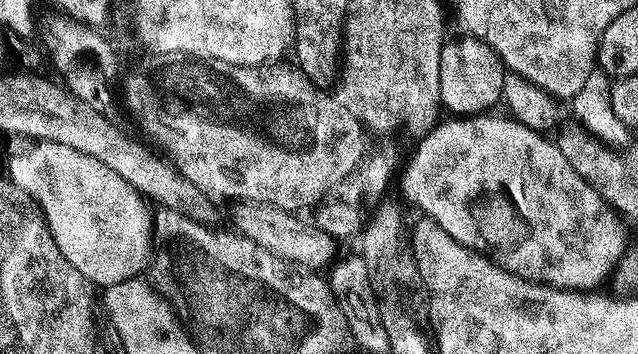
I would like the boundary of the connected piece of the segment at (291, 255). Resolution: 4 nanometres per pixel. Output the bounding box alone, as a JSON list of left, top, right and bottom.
[232,200,339,272]

